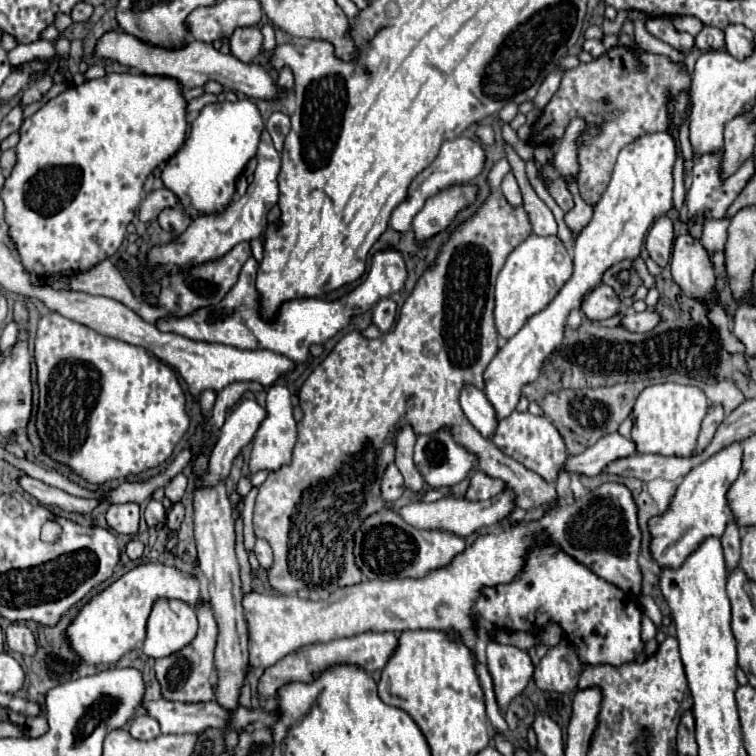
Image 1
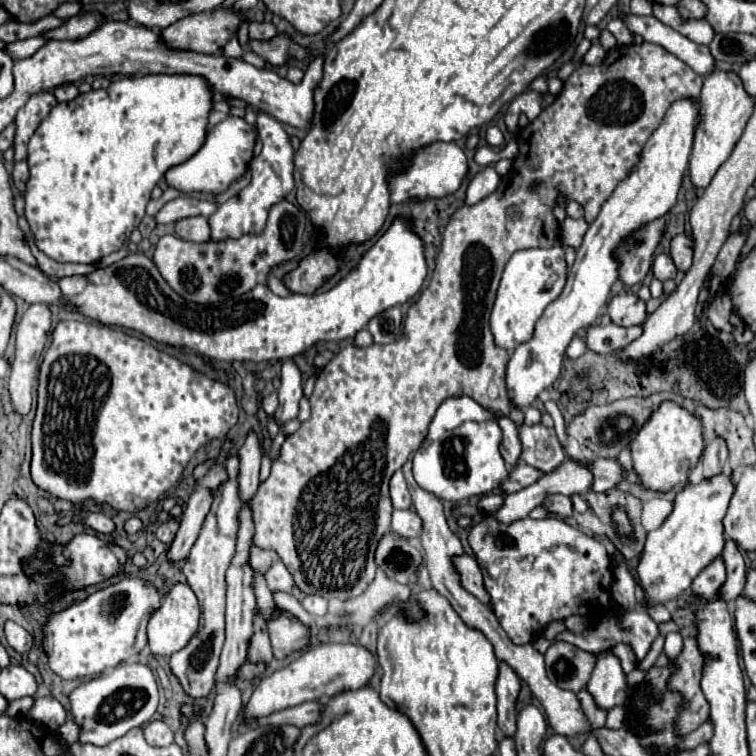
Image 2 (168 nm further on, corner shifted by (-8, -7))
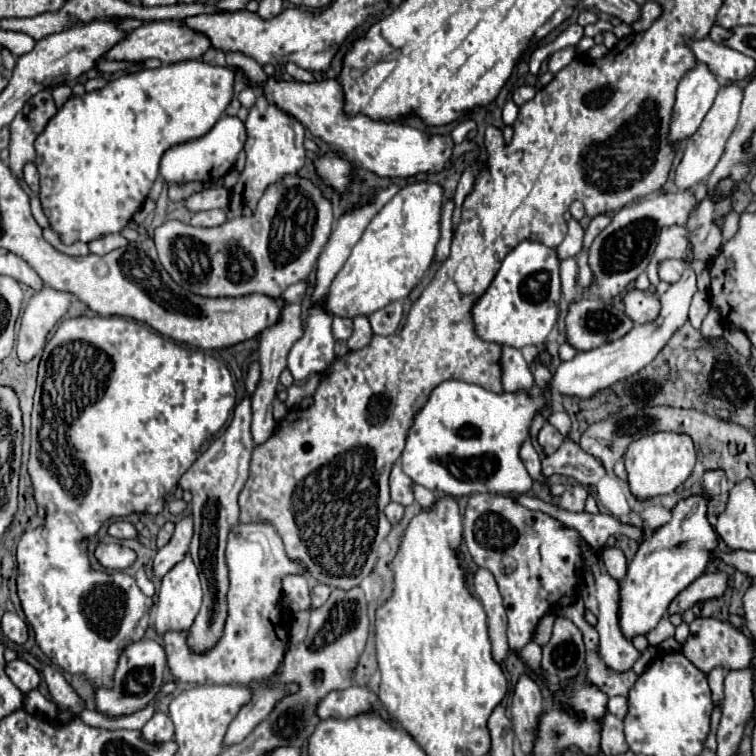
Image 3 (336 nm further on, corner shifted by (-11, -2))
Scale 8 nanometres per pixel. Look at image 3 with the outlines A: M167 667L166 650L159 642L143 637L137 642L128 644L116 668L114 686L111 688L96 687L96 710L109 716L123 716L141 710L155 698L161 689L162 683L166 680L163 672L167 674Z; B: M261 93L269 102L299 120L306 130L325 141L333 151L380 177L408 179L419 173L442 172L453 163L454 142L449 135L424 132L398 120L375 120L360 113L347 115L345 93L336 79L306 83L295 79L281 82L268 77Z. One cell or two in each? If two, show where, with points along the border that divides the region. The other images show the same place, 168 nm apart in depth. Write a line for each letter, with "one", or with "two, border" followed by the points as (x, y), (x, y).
A: one
B: one

